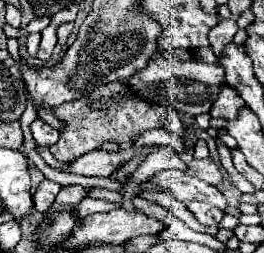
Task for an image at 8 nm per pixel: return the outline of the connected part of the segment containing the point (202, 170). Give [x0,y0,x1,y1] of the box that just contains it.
[187,157,223,187]

